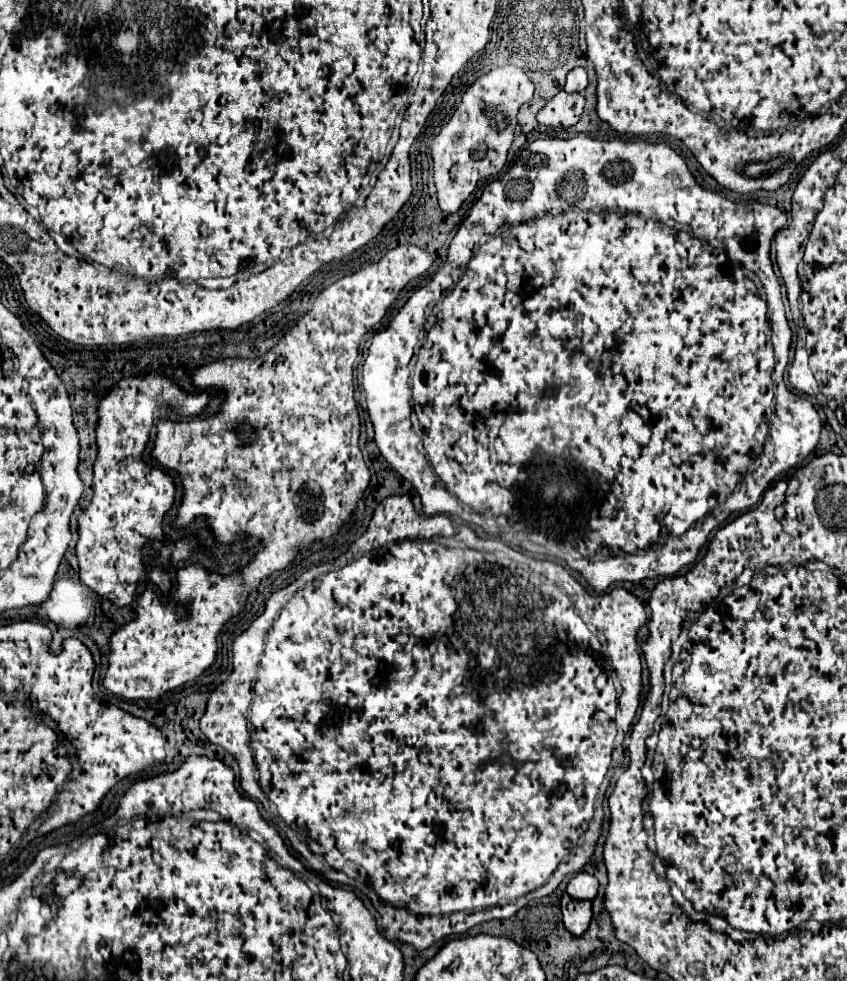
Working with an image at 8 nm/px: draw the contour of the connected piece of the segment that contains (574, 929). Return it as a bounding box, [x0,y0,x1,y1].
[560,893,592,937]

